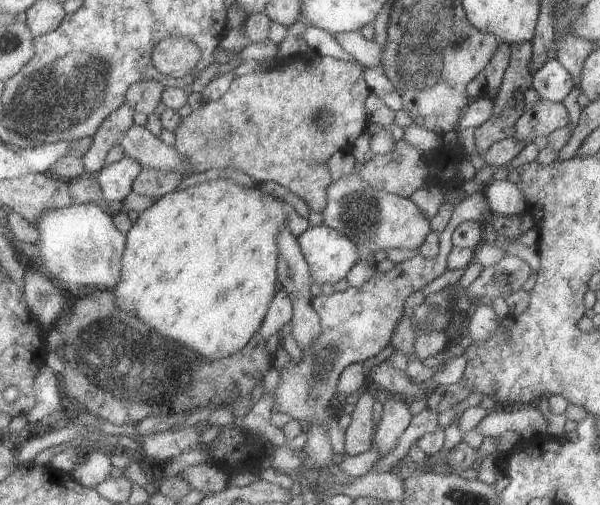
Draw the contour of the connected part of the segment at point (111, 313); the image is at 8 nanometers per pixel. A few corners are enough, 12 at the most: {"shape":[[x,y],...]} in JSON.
{"shape":[[113,289],[73,297],[61,381],[114,425],[225,407],[207,452],[233,476],[271,457],[242,428],[273,368],[254,334],[210,361]]}

